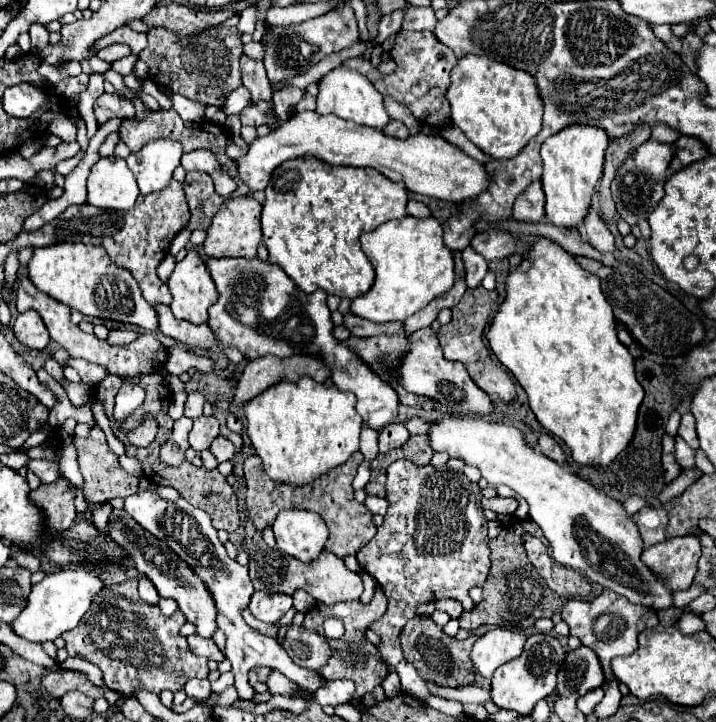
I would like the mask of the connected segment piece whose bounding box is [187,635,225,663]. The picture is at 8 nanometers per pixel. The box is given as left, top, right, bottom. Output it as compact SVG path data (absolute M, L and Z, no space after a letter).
M189 635L189 637L187 637L187 643L189 643L191 653L195 653L195 655L213 659L213 661L217 661L217 663L219 663L221 659L225 659L225 655L215 647L213 639L203 639L203 637L199 637L199 635Z

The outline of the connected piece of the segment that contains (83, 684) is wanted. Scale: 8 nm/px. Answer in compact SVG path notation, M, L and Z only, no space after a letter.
M55 671L55 673L47 673L43 677L43 687L57 699L61 699L67 691L81 691L93 699L97 697L105 697L109 701L109 705L117 703L123 695L119 691L111 691L107 687L97 687L93 685L85 673L81 671Z

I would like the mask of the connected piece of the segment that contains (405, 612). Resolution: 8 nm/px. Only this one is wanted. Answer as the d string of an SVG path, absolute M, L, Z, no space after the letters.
M399 459L387 469L387 501L389 511L381 527L377 527L375 537L363 545L357 553L359 565L383 587L385 597L389 599L387 611L381 619L371 625L381 637L379 653L389 667L395 667L403 659L403 651L399 645L399 633L409 619L415 615L415 607L419 603L437 601L439 597L459 599L463 611L471 611L475 603L469 597L471 587L481 587L489 573L489 537L487 537L487 519L481 507L481 489L477 483L469 481L461 471L437 469L433 465L417 467L407 459Z

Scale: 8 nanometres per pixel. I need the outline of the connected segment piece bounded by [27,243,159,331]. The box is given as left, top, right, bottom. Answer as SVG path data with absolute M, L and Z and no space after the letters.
M57 243L49 247L37 247L27 265L27 271L29 279L39 291L69 305L71 309L81 311L87 317L131 323L145 331L157 331L157 311L143 299L133 275L127 269L115 265L107 251L97 245Z

